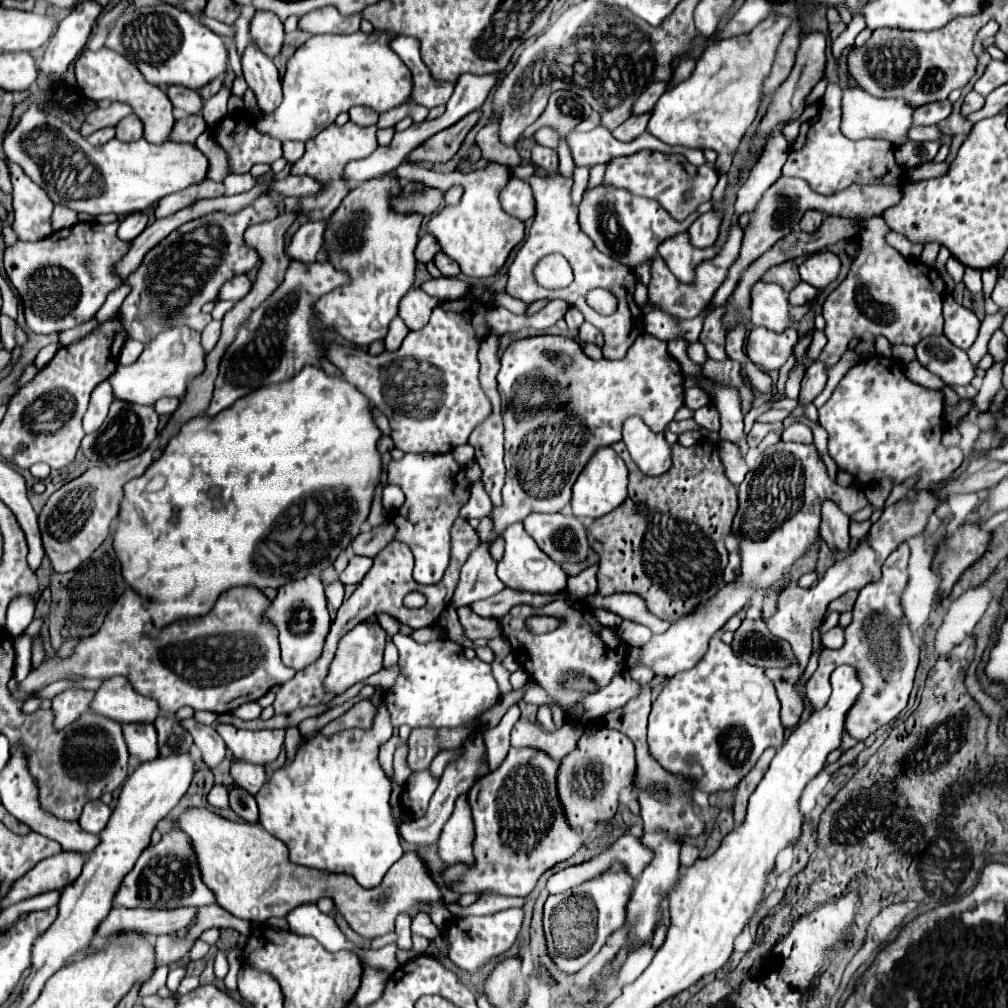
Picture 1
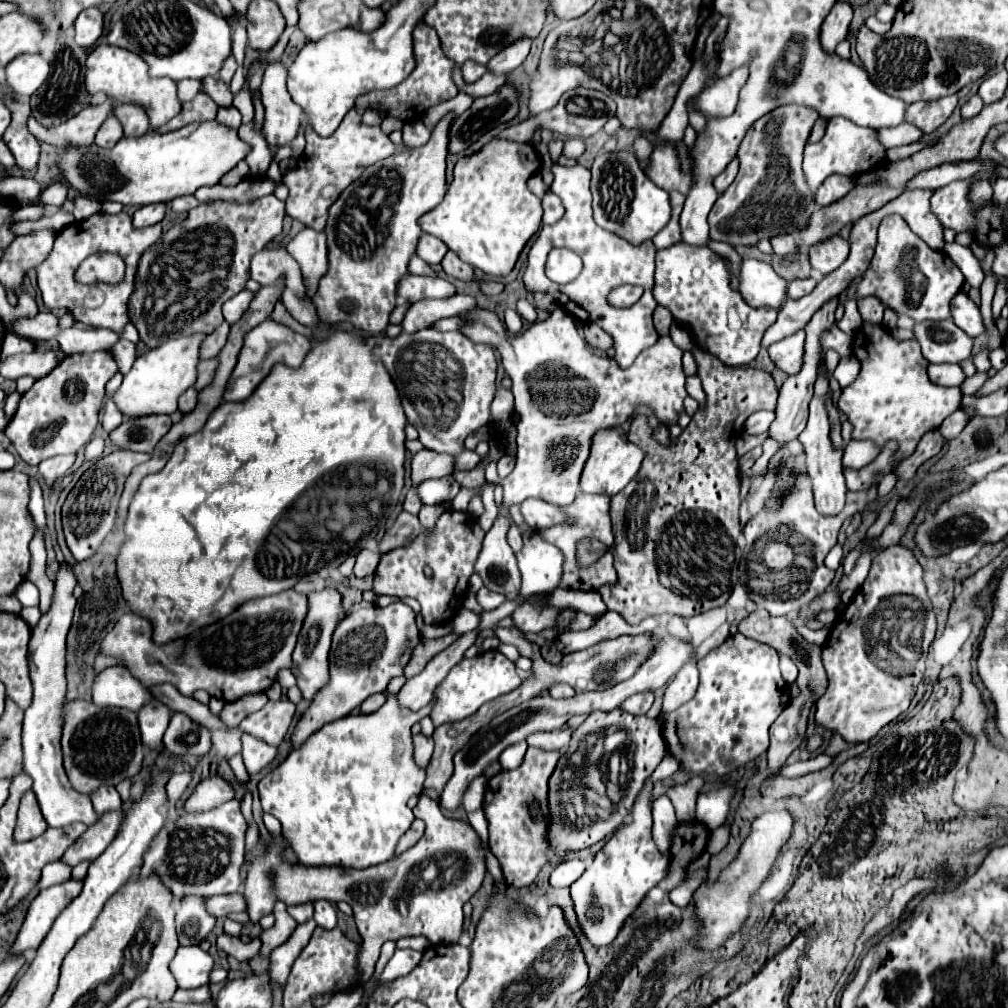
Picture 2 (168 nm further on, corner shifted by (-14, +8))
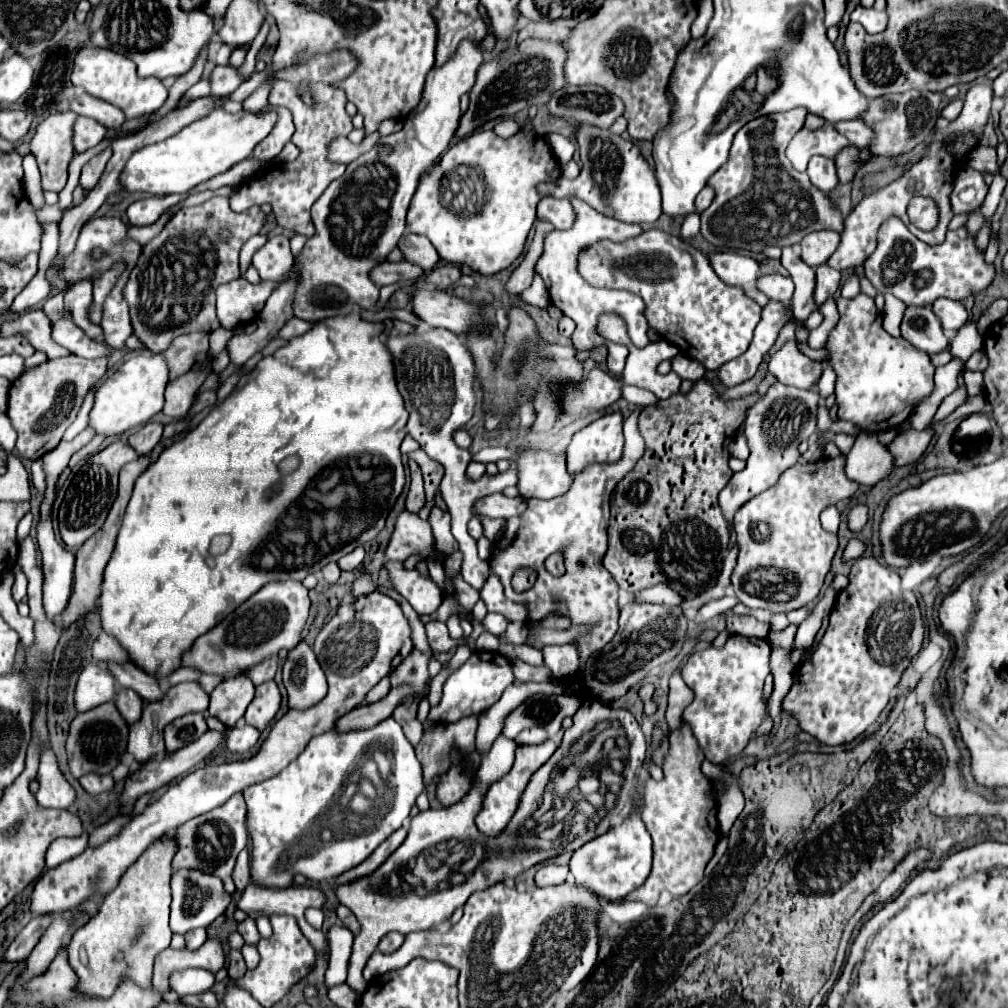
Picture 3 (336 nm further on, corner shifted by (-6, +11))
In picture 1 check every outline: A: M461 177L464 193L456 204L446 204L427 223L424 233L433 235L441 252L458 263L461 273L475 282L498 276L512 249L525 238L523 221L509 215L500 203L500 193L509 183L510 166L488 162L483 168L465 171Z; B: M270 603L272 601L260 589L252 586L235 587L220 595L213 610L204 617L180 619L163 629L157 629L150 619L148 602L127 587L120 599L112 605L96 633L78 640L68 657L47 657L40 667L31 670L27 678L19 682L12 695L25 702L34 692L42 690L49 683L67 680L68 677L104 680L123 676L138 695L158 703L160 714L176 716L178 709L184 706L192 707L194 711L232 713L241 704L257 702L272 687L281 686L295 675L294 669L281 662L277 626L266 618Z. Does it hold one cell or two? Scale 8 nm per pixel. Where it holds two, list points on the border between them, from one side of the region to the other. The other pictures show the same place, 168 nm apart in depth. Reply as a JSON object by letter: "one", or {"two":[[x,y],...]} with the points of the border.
{"A":"one","B":"one"}

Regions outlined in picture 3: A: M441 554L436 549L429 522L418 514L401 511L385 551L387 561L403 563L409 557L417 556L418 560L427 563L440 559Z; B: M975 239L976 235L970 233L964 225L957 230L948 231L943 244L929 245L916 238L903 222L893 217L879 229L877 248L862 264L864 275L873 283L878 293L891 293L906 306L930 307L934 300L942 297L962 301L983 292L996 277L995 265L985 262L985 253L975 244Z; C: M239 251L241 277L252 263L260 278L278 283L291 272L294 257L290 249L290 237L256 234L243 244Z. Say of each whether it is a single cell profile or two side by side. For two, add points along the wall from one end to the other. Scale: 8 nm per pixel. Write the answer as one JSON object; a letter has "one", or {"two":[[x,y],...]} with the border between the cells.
{"A":"one","B":"one","C":{"two":[[269,236],[251,257],[252,262]]}}

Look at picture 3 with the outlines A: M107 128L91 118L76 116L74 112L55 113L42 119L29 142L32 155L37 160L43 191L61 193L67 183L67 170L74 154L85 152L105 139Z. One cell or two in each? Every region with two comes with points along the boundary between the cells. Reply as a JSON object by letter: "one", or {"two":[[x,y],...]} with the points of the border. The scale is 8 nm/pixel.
{"A":{"two":[[77,117],[73,122],[71,133],[71,141],[75,153]]}}

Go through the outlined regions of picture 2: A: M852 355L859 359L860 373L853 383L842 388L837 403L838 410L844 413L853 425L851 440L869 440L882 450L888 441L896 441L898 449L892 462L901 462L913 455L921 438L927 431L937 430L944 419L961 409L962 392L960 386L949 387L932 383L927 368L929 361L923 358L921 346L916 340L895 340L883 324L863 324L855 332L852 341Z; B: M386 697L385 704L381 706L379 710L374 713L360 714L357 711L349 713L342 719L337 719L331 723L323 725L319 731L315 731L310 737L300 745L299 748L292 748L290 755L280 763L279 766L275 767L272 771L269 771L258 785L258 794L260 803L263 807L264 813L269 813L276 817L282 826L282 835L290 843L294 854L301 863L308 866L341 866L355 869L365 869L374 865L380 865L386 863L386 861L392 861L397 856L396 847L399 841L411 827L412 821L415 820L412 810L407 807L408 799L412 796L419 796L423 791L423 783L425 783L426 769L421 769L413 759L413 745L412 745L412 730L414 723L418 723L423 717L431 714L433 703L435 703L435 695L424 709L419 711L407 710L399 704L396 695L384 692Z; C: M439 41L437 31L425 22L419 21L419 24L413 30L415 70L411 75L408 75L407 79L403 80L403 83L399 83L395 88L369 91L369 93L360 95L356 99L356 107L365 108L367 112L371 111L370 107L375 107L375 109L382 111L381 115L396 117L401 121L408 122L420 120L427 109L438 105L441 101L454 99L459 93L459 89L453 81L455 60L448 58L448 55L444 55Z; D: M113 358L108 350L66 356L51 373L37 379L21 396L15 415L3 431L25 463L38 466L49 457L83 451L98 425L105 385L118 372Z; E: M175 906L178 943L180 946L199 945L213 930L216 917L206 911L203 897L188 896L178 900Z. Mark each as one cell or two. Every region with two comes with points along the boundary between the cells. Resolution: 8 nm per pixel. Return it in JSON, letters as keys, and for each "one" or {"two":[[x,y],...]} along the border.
{"A":"one","B":"one","C":"one","D":"one","E":"one"}

